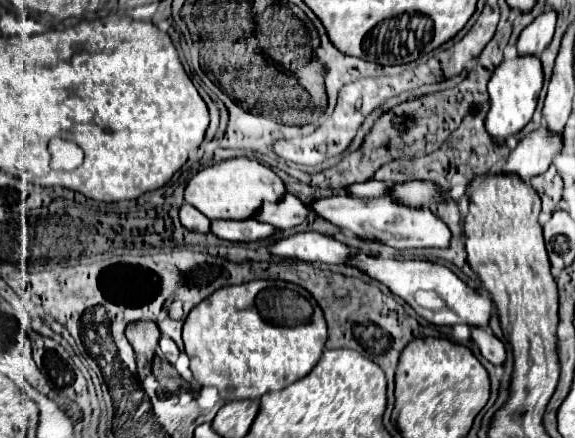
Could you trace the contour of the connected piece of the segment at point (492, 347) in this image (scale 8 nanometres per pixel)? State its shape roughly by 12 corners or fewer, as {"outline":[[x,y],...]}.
{"outline":[[471,328],[481,354],[495,366],[505,360],[505,346],[491,330]]}

